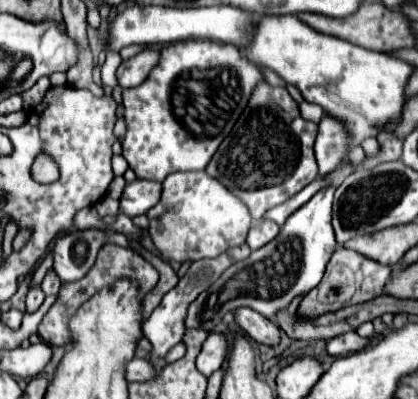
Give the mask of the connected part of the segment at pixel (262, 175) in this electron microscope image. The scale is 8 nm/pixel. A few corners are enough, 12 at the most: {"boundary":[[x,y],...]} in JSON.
{"boundary":[[261,82],[205,172],[259,220],[317,178],[317,124]]}

